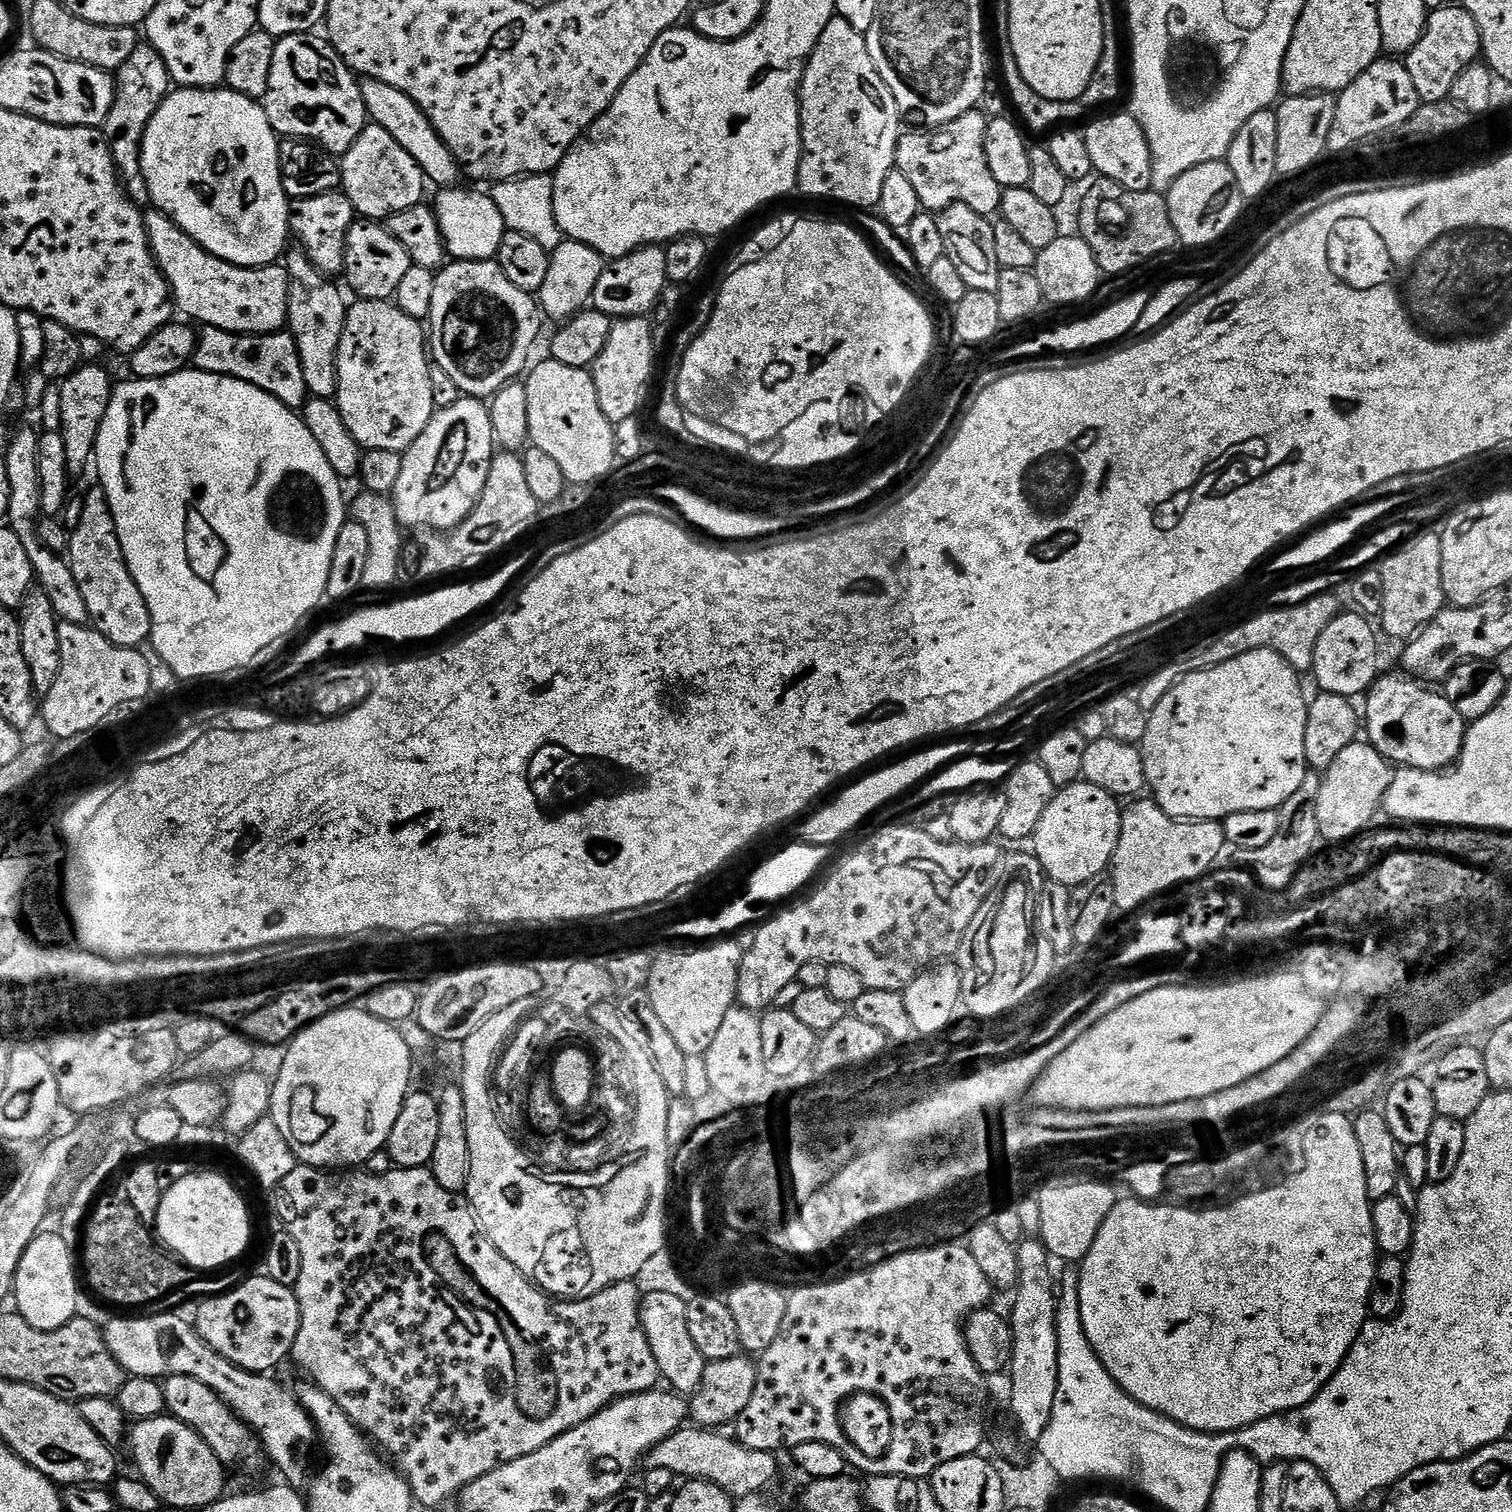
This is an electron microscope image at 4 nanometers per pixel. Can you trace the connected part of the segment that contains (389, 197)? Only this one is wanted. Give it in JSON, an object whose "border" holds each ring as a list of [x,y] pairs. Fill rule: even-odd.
{"border":[[[369,123],[358,134],[354,146],[340,160],[340,183],[352,207],[361,217],[377,222],[387,221],[388,217],[398,214],[398,210],[410,210],[410,206],[421,203],[424,197],[426,177],[418,166],[382,126]]]}

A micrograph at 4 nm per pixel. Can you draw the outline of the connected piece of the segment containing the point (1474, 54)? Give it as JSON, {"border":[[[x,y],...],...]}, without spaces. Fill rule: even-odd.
{"border":[[[1445,6],[1443,8],[1433,8],[1429,11],[1428,21],[1418,46],[1414,46],[1406,53],[1402,63],[1405,70],[1410,74],[1410,78],[1414,82],[1414,90],[1418,90],[1421,101],[1426,104],[1433,104],[1434,102],[1442,102],[1449,99],[1458,74],[1462,74],[1470,65],[1477,63],[1481,56],[1480,31],[1474,22],[1474,18],[1462,6],[1456,6],[1456,8]]]}

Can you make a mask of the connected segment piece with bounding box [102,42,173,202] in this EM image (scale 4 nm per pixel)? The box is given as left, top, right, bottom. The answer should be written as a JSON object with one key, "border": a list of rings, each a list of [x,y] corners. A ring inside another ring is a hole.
{"border":[[[142,42],[136,47],[134,54],[130,54],[130,58],[126,58],[126,62],[122,62],[122,66],[116,69],[114,79],[116,101],[102,126],[102,131],[108,140],[110,154],[116,163],[116,171],[126,185],[128,195],[140,202],[146,196],[144,175],[140,165],[144,135],[158,106],[162,106],[162,102],[173,87],[172,75],[166,70],[162,54],[158,54],[158,50],[154,50],[151,44]]]}

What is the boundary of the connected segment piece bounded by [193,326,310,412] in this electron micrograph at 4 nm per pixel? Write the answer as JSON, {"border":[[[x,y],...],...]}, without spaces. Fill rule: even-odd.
{"border":[[[203,327],[197,339],[193,365],[197,371],[232,376],[236,380],[258,386],[295,412],[303,409],[310,396],[298,358],[297,344],[286,330],[264,336],[246,336],[216,327]]]}

